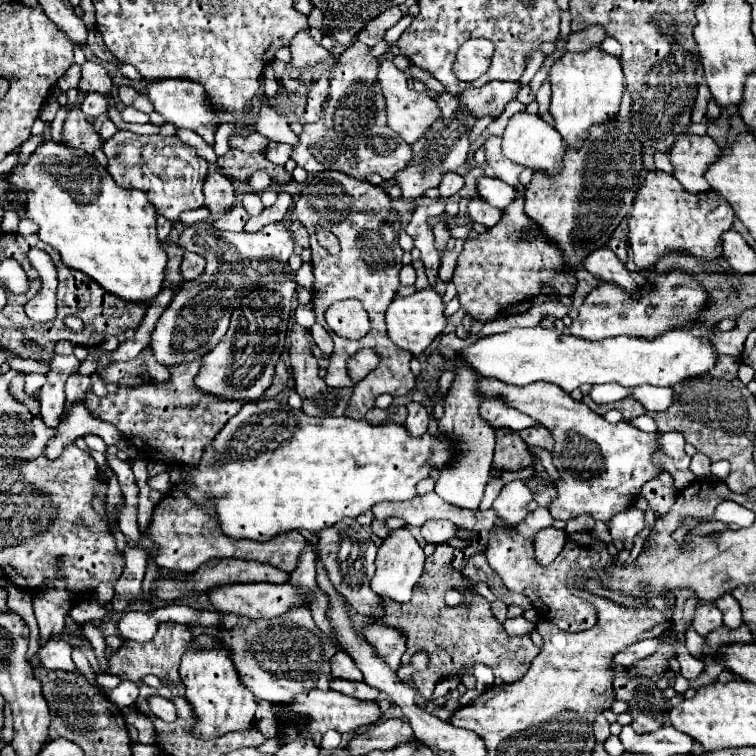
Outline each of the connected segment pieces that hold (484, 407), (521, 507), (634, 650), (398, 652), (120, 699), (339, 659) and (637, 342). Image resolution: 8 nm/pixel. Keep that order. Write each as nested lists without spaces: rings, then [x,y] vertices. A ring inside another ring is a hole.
[[[482,401],[480,405],[480,417],[490,425],[490,427],[508,427],[512,431],[522,431],[526,427],[534,427],[536,421],[516,409],[508,409],[508,405],[496,401]]]
[[[512,481],[502,487],[500,495],[494,501],[496,515],[514,525],[528,515],[528,503],[532,499],[534,493],[524,485],[524,481]]]
[[[646,639],[646,641],[638,641],[638,643],[628,645],[626,649],[618,651],[618,653],[614,655],[614,663],[624,665],[624,667],[634,665],[636,661],[640,661],[640,659],[644,659],[644,657],[652,655],[652,653],[656,651],[656,647],[658,647],[658,639]]]
[[[372,623],[364,629],[362,635],[364,635],[364,639],[370,641],[370,645],[380,653],[380,657],[384,657],[384,661],[392,669],[400,667],[400,659],[406,651],[406,637],[404,637],[404,633],[400,633],[400,629]]]
[[[122,681],[116,689],[108,691],[110,701],[114,701],[118,707],[132,707],[138,697],[138,683],[132,681]]]
[[[338,651],[332,661],[332,675],[336,679],[346,679],[346,681],[362,681],[362,673],[360,669],[356,669],[356,665],[352,665],[352,657],[348,657],[348,653]]]
[[[510,329],[508,333],[488,335],[476,343],[458,351],[460,359],[480,373],[482,377],[494,377],[510,385],[528,385],[534,381],[546,381],[558,385],[564,393],[572,393],[584,383],[610,383],[616,381],[624,387],[636,385],[660,385],[672,387],[682,379],[706,373],[716,363],[716,349],[708,339],[700,339],[686,329],[674,333],[662,333],[660,337],[608,337],[600,341],[572,337],[558,329]]]

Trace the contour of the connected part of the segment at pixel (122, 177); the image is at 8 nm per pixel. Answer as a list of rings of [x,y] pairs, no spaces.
[[[118,131],[112,139],[104,143],[102,149],[108,157],[108,173],[112,175],[116,185],[148,193],[148,201],[154,205],[156,213],[164,215],[168,221],[176,223],[182,211],[198,209],[204,205],[202,183],[208,175],[208,163],[202,157],[198,157],[196,151],[182,143],[178,137],[150,137],[136,135],[130,131]]]

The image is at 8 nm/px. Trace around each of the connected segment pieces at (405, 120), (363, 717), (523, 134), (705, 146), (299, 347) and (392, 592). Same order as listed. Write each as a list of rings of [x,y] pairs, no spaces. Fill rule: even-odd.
[[[382,61],[382,67],[380,67],[380,87],[382,87],[384,97],[386,97],[386,117],[388,117],[388,125],[396,133],[400,133],[400,137],[404,137],[404,141],[408,141],[410,145],[416,143],[420,137],[424,137],[424,133],[440,117],[440,109],[438,109],[436,101],[430,99],[428,93],[414,91],[408,85],[406,73],[398,71],[392,61]]]
[[[312,689],[312,691],[308,691],[308,693],[300,693],[300,695],[296,695],[290,703],[284,705],[284,713],[286,713],[286,715],[294,715],[294,713],[296,713],[296,721],[302,721],[302,719],[306,721],[304,727],[298,727],[298,725],[294,725],[294,727],[298,729],[298,733],[300,733],[302,737],[312,739],[314,745],[320,745],[318,741],[322,739],[322,735],[324,735],[328,729],[334,729],[334,731],[338,731],[338,733],[350,733],[350,731],[356,731],[356,729],[360,729],[360,727],[364,727],[364,725],[372,725],[372,723],[376,723],[376,721],[380,719],[380,709],[378,709],[378,705],[376,705],[374,701],[360,701],[360,699],[342,695],[342,693],[338,693],[338,691],[332,691],[332,689],[328,689],[328,691]]]
[[[526,111],[516,113],[510,119],[510,123],[508,123],[508,127],[502,135],[502,151],[512,163],[528,167],[534,173],[544,173],[546,177],[558,175],[564,167],[562,155],[564,155],[566,149],[564,149],[564,141],[560,137],[560,133],[556,133],[556,129],[552,125],[548,125],[542,117],[530,115]]]
[[[684,135],[680,141],[676,141],[672,153],[668,153],[668,159],[676,169],[674,177],[684,185],[686,191],[706,193],[710,191],[710,185],[704,179],[704,173],[720,157],[720,153],[722,149],[712,137]]]
[[[296,327],[290,333],[290,365],[294,371],[294,383],[296,383],[296,393],[302,397],[302,411],[306,415],[314,415],[314,417],[340,417],[344,415],[346,403],[350,399],[352,389],[328,389],[328,385],[324,383],[324,379],[318,377],[318,359],[310,353],[308,345],[310,345],[310,331],[304,331],[302,327]]]
[[[394,529],[390,533],[390,537],[386,537],[382,541],[382,545],[378,547],[378,555],[376,555],[376,575],[370,583],[372,591],[378,593],[382,599],[390,599],[396,603],[408,603],[412,599],[412,589],[416,585],[416,581],[422,575],[424,569],[424,551],[418,545],[418,541],[412,537],[412,533],[408,529]]]

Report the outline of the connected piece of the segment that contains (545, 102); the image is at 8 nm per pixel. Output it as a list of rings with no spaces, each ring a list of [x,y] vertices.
[[[546,79],[542,87],[536,91],[536,101],[540,103],[540,113],[546,113],[550,107],[550,81]]]

